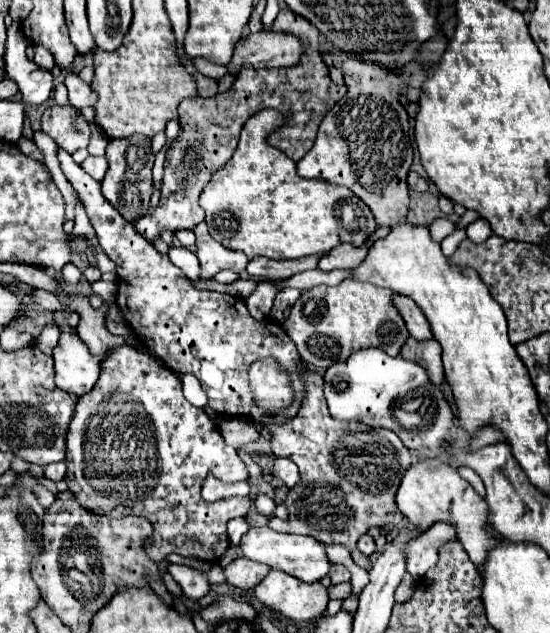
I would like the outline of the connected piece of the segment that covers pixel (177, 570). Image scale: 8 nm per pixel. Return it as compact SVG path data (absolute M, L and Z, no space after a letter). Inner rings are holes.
M168 564L168 572L174 576L174 580L182 586L184 594L192 600L200 600L210 592L210 582L202 570L182 566L182 564Z

